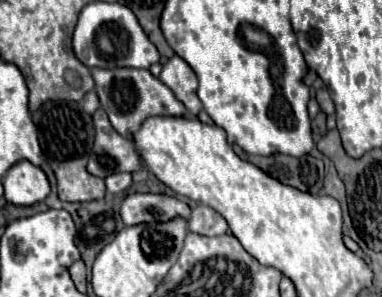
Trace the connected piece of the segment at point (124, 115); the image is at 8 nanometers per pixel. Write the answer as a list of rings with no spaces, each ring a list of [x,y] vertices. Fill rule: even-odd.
[[[91,69],[91,75],[95,79],[95,89],[101,101],[101,107],[105,109],[113,129],[121,135],[131,137],[133,131],[151,115],[185,115],[185,107],[181,101],[175,99],[173,91],[165,87],[157,77],[153,77],[147,69]]]

